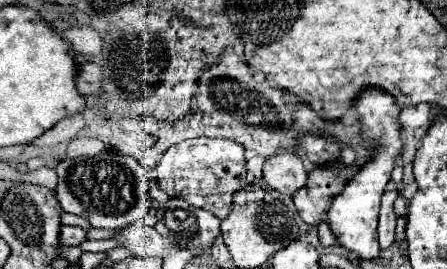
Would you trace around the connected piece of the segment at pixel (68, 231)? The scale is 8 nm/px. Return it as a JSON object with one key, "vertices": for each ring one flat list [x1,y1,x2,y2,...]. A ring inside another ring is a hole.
{"vertices":[[62,226,60,230,60,242,62,246,78,246,86,240,86,232,76,226]]}

